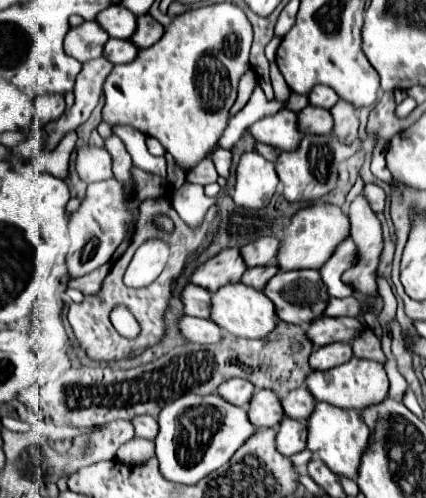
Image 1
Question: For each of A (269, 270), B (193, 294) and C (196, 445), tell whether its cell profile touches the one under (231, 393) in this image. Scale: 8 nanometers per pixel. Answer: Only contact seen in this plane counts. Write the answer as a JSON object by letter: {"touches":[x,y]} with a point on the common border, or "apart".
{"A":"apart","B":"apart","C":{"touches":[229,402]}}

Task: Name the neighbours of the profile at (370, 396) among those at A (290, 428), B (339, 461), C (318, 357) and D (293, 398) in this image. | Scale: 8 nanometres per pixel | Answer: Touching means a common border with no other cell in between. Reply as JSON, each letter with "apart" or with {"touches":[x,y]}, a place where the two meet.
{"A":"apart","B":{"touches":[337,405]},"C":{"touches":[331,367]},"D":{"touches":[310,393]}}

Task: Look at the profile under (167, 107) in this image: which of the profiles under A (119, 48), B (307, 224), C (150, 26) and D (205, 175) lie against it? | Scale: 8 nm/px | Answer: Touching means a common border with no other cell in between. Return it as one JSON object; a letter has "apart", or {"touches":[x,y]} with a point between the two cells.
{"A":{"touches":[128,61]},"B":"apart","C":{"touches":[155,42]},"D":{"touches":[197,164]}}

